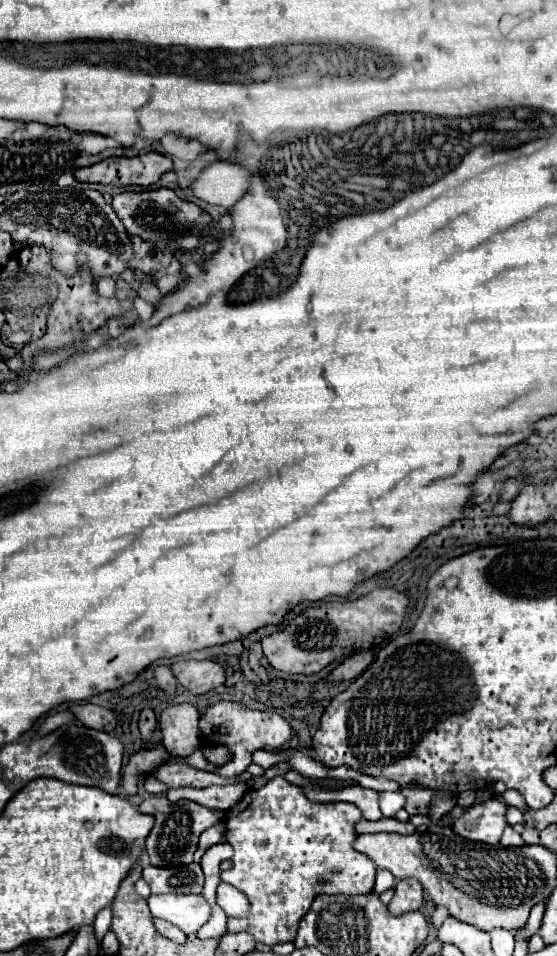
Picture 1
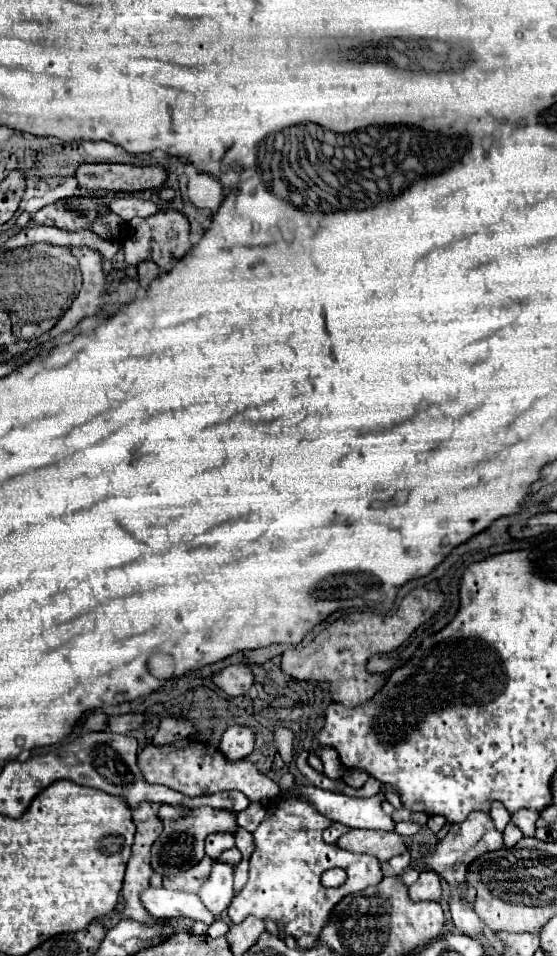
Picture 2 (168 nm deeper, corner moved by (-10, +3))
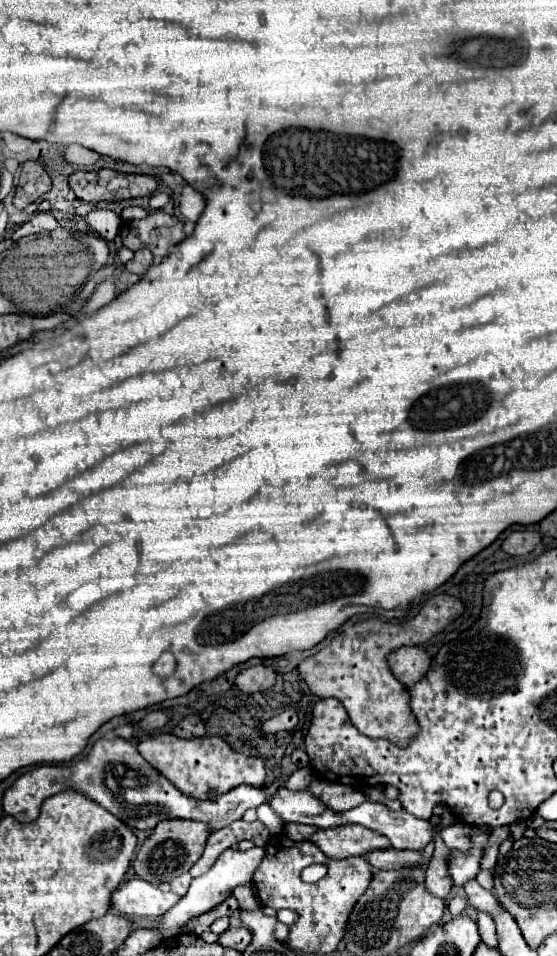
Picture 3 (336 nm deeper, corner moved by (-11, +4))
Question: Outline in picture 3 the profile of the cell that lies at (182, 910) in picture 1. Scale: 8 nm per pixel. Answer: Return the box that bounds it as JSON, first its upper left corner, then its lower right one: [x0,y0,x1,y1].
[111,877,179,919]

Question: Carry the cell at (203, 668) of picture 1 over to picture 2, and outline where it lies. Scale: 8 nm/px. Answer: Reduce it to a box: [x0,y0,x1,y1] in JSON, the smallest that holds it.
[212,664,254,696]

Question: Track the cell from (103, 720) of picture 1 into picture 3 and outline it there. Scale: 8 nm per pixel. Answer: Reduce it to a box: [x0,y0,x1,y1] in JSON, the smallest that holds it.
[139,711,171,731]

